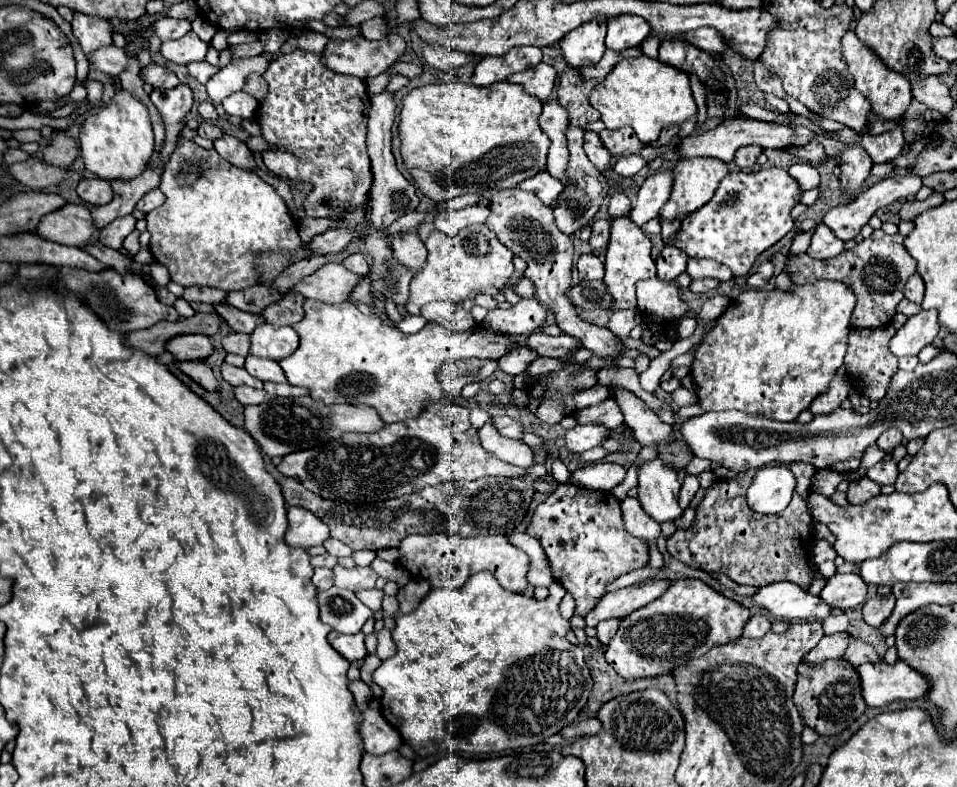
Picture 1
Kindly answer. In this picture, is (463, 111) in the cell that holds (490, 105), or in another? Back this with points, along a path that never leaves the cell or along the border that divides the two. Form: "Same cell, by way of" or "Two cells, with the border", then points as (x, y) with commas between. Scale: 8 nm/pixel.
Same cell, by way of (465, 114)

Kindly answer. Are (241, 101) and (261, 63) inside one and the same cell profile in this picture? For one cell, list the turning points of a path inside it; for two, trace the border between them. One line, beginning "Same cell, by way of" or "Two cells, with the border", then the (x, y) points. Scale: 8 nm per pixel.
Two cells, with the border (222, 102), (224, 99), (227, 99), (232, 93), (240, 92), (243, 89)

